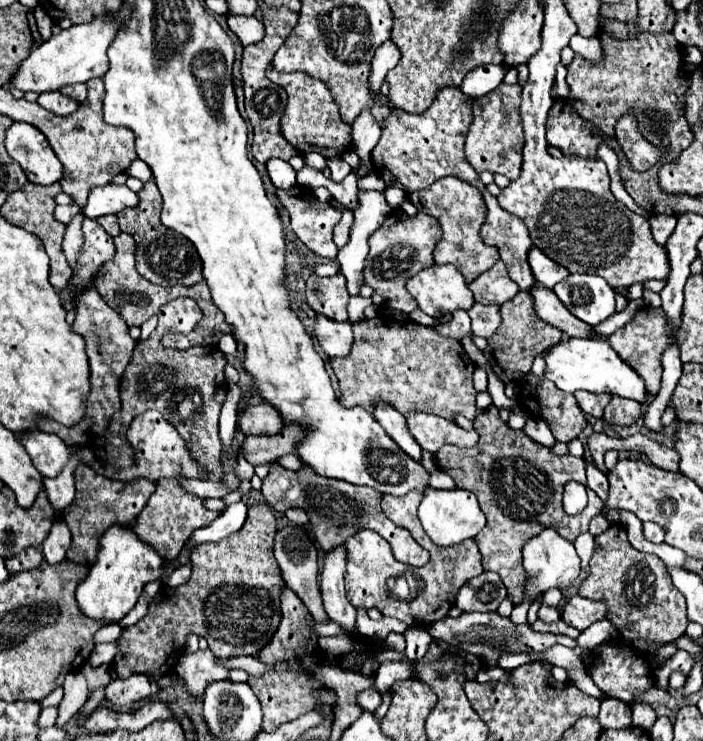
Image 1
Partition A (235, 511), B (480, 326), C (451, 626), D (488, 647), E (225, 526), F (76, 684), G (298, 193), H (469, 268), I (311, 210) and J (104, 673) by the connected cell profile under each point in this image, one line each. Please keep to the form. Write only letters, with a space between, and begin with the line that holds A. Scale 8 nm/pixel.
A E
B
C D
F
G I
H
J

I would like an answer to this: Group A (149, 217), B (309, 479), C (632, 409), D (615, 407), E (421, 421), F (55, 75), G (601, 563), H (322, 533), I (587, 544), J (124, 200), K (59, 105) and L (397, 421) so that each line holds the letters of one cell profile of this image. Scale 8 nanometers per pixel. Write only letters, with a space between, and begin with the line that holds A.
A
B H
C D
E
F
G
I
J
K
L

